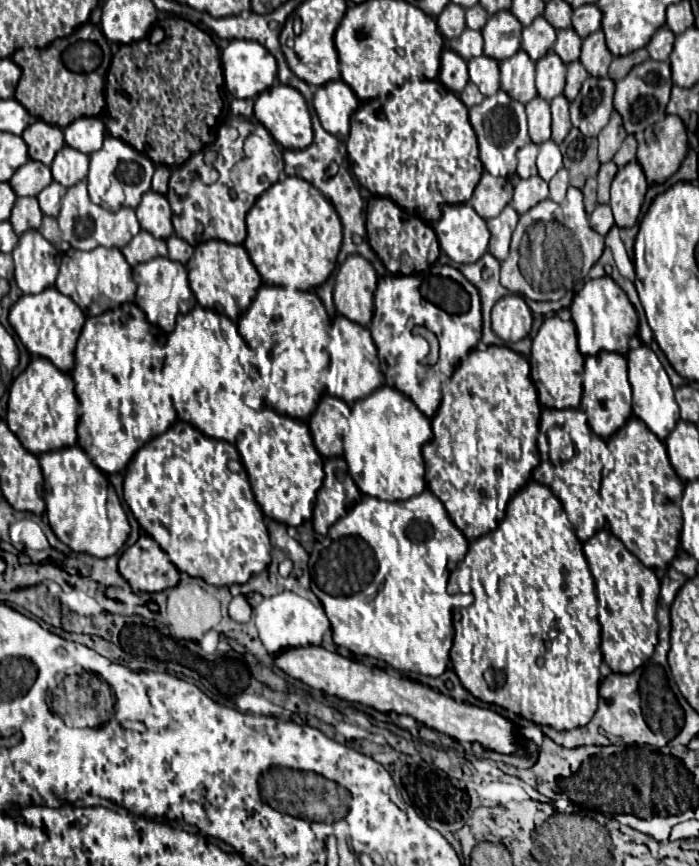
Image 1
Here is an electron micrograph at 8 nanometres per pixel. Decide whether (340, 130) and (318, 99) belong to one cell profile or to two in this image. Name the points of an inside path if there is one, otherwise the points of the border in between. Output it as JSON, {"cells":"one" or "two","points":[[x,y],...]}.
{"cells":"one","points":[[342,128]]}

